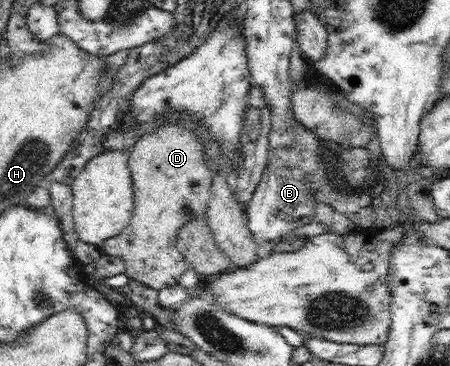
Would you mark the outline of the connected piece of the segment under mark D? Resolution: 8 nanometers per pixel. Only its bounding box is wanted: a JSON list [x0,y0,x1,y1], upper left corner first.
[100,121,214,291]

